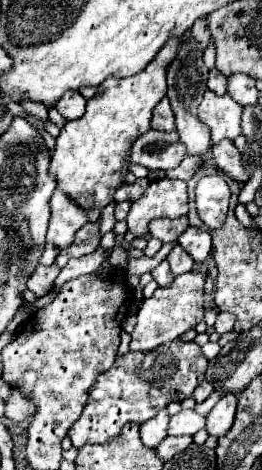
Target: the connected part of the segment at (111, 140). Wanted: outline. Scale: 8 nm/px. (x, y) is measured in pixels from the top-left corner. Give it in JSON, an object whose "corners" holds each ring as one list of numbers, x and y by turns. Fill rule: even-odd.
{"corners":[[172,37,144,71,124,79,106,79,98,87,96,97,88,101,84,117,68,121,60,131,50,159,50,175,56,179,58,189,82,209,104,209,124,183,132,145,150,129,152,109,166,95,164,71,170,65,170,57,174,57,174,49,178,49,178,39]]}

